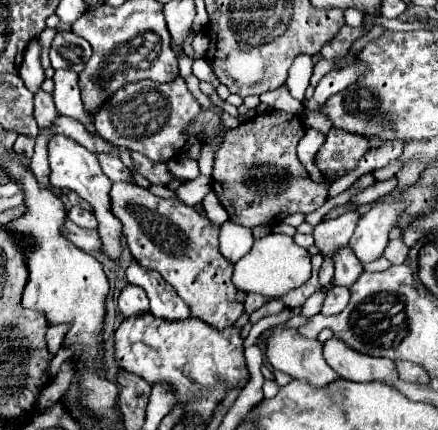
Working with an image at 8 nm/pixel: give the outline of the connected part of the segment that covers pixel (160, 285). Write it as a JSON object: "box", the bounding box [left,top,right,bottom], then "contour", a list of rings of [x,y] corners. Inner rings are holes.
{"box":[126,260,190,320],"contour":[[[132,260],[126,268],[126,278],[130,284],[136,284],[146,290],[150,298],[150,312],[158,318],[182,320],[190,316],[190,310],[184,300],[160,274],[156,274],[156,270],[142,266],[138,260]]]}

